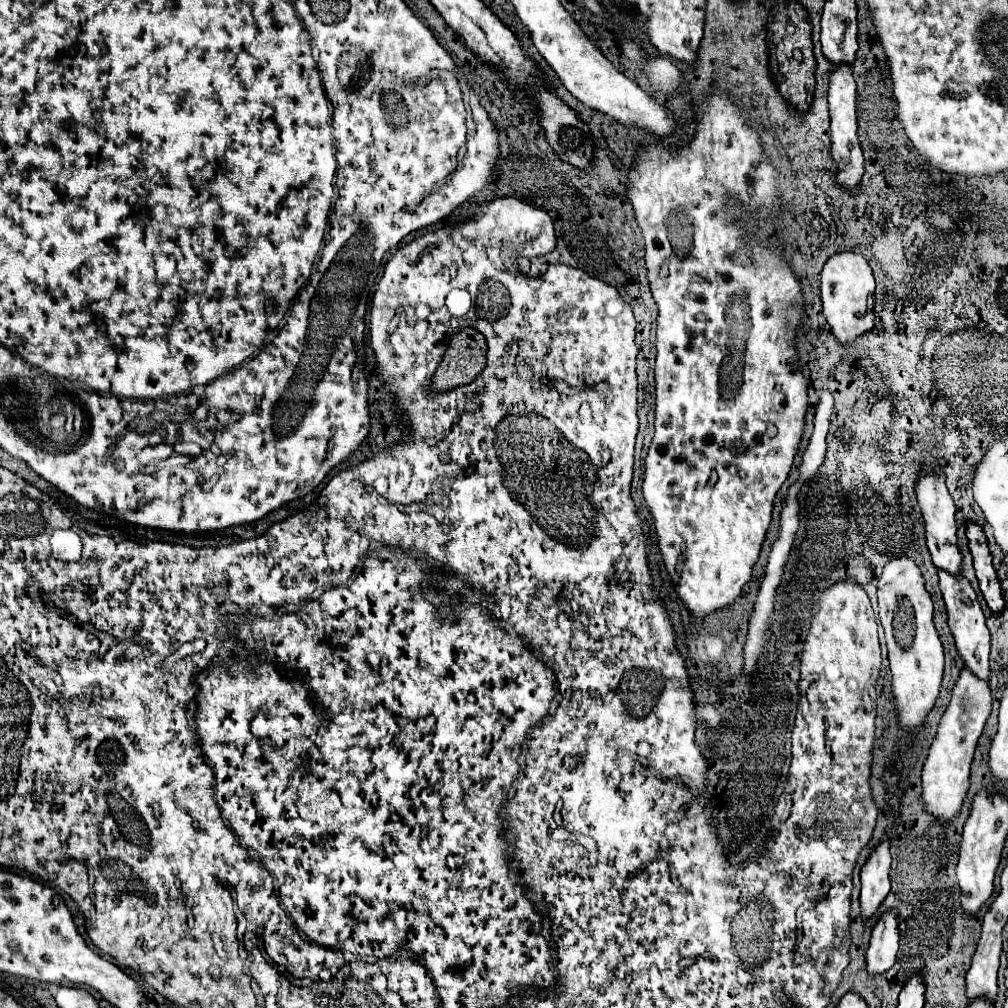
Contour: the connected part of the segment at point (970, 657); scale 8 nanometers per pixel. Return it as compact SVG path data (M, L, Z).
M939 571L939 587L947 605L947 623L949 629L955 637L955 645L957 651L965 663L967 669L971 669L971 673L975 673L975 677L989 681L989 629L985 627L985 615L981 611L981 605L977 601L977 595L973 591L973 587L969 585L969 581L959 575L953 577L945 571Z

